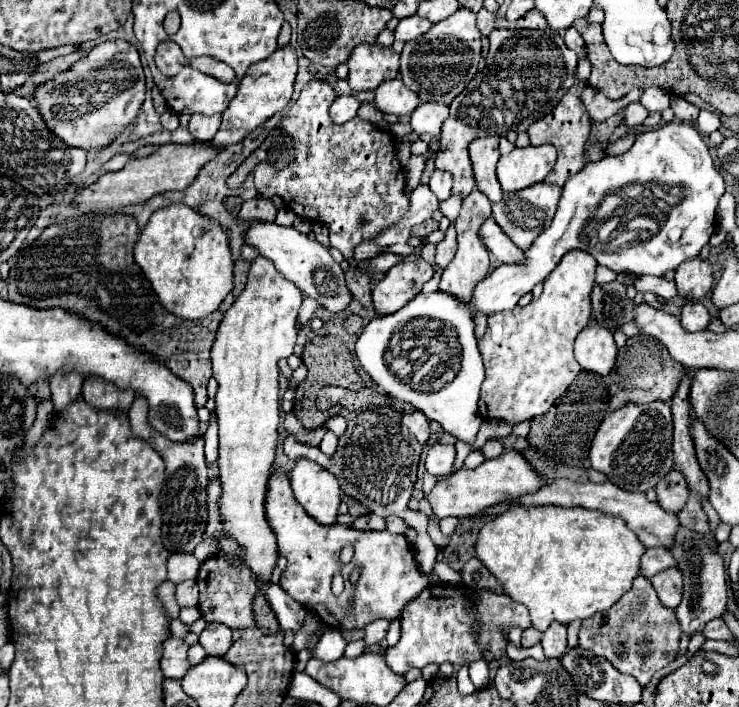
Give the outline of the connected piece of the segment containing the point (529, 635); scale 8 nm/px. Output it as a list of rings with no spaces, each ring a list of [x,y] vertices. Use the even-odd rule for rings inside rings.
[[[529,626],[527,630],[523,630],[523,638],[521,638],[521,644],[525,646],[525,648],[529,648],[529,646],[535,646],[535,644],[539,644],[541,642],[541,632],[537,630],[537,628],[533,628],[533,626]]]

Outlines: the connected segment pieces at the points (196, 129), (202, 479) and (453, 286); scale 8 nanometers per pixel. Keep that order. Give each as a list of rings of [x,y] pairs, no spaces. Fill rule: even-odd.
[[[193,114],[189,122],[189,132],[197,142],[207,142],[213,140],[213,136],[219,130],[219,124],[221,124],[221,114],[213,114],[213,116]]]
[[[143,398],[131,404],[127,416],[131,422],[131,432],[137,438],[143,438],[145,442],[149,442],[155,448],[155,452],[163,458],[165,468],[167,468],[165,486],[159,496],[159,506],[161,506],[161,516],[163,516],[163,536],[161,536],[163,546],[167,548],[169,554],[193,552],[193,548],[203,540],[203,530],[207,524],[205,486],[209,480],[209,472],[205,464],[205,454],[203,454],[205,438],[199,436],[193,442],[183,442],[183,444],[167,440],[165,436],[161,436],[147,424],[147,402]]]
[[[477,188],[475,192],[471,192],[471,196],[467,196],[463,200],[461,206],[461,214],[455,220],[457,226],[457,242],[459,242],[459,250],[455,254],[455,258],[451,260],[451,264],[441,272],[441,280],[439,280],[439,290],[459,298],[459,300],[469,300],[473,288],[477,286],[479,280],[483,280],[489,272],[489,252],[485,248],[485,244],[481,242],[479,236],[479,228],[483,224],[483,220],[487,220],[491,216],[491,202],[487,200],[487,196],[483,196]]]

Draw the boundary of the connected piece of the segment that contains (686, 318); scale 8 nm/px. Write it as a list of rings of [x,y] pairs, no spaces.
[[[691,300],[683,306],[681,310],[681,326],[687,330],[687,332],[699,332],[699,330],[707,330],[709,324],[711,324],[711,314],[709,310],[697,302],[697,300]]]

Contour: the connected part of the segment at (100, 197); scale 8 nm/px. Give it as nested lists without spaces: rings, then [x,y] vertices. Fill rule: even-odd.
[[[163,144],[155,154],[131,160],[125,164],[125,168],[117,172],[107,172],[99,176],[97,182],[77,188],[73,194],[73,208],[81,214],[87,212],[105,212],[105,210],[119,210],[129,204],[145,202],[155,194],[169,192],[169,190],[185,190],[197,176],[199,168],[209,162],[219,150],[213,146],[203,144],[189,144],[189,146],[177,146],[177,144]]]

